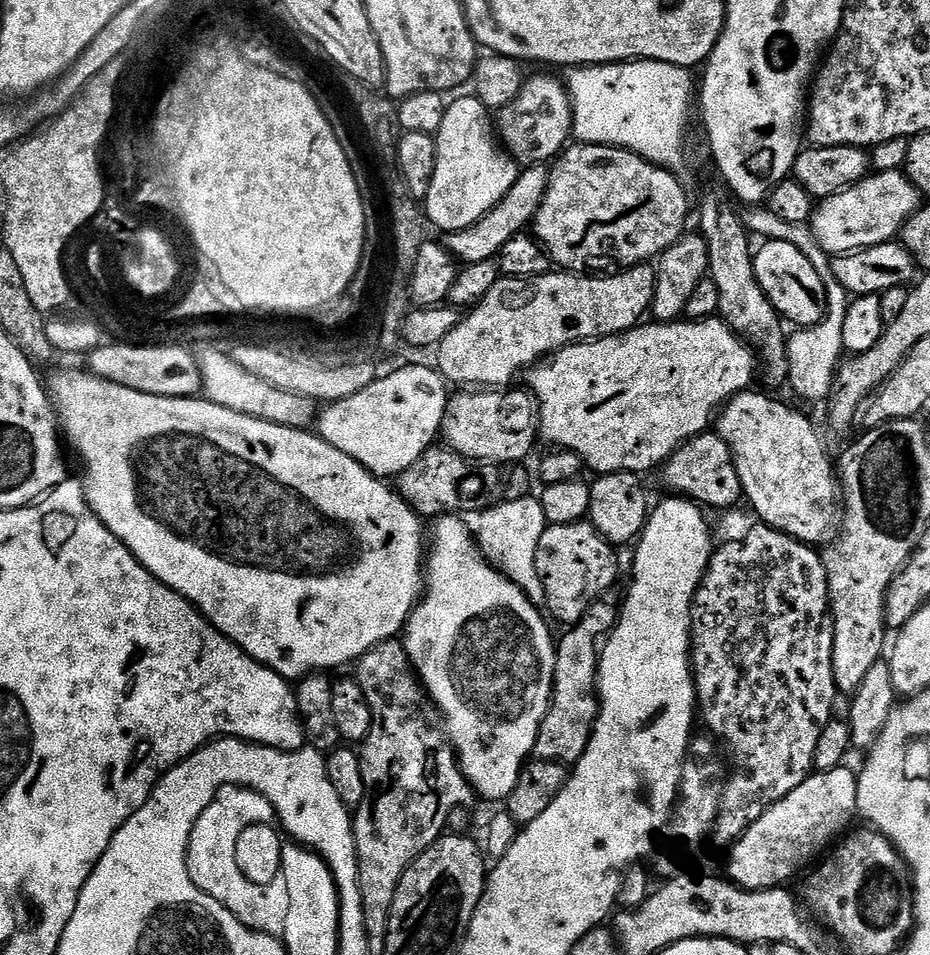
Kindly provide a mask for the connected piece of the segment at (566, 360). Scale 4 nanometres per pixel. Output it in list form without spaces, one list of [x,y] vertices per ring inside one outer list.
[[[719,318],[644,322],[617,336],[567,344],[537,363],[527,376],[527,387],[540,409],[540,436],[552,443],[549,445],[576,452],[596,474],[645,474],[651,468],[659,469],[687,440],[699,432],[709,431],[711,424],[708,423],[711,420],[713,423],[724,405],[733,396],[753,387],[752,379],[758,376],[758,356]]]

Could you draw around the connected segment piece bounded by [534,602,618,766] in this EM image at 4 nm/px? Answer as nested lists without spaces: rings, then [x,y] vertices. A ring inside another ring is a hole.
[[[597,602],[588,607],[588,612],[571,625],[564,637],[559,637],[556,645],[556,669],[552,682],[552,701],[546,718],[540,727],[534,753],[537,760],[556,760],[565,766],[575,765],[588,748],[592,738],[592,728],[600,712],[600,701],[596,690],[596,665],[598,645],[607,637],[616,623],[617,605]]]

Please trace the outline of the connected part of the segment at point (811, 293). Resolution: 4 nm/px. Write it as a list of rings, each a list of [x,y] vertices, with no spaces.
[[[764,240],[755,249],[752,261],[754,274],[776,311],[789,325],[807,326],[816,324],[828,309],[828,291],[824,288],[822,278],[814,266],[810,266],[810,258],[798,250],[798,246],[790,246],[790,242]]]

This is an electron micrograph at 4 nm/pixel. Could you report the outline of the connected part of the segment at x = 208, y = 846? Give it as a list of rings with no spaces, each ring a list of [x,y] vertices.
[[[233,786],[222,788],[214,798],[214,802],[210,802],[210,806],[206,806],[206,810],[202,810],[202,814],[194,822],[194,830],[188,839],[188,873],[194,886],[198,886],[198,890],[210,894],[210,898],[222,902],[222,906],[226,906],[226,910],[230,910],[230,914],[234,914],[247,928],[275,937],[279,937],[283,933],[286,910],[290,910],[290,893],[286,891],[283,879],[258,882],[252,880],[248,873],[243,873],[238,861],[238,841],[243,837],[244,830],[249,829],[250,826],[276,828],[277,824],[276,813],[273,812],[272,804],[266,797],[249,788]]]

